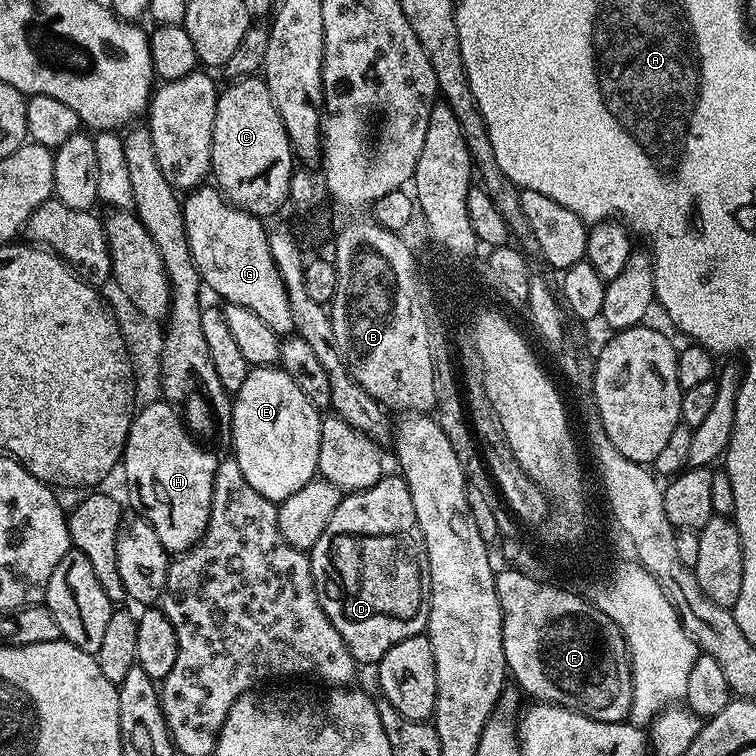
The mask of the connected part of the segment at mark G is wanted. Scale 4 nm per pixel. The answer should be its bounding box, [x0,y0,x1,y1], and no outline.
[182,186,294,334]

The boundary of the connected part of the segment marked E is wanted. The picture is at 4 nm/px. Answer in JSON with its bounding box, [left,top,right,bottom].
[232,366,321,500]

